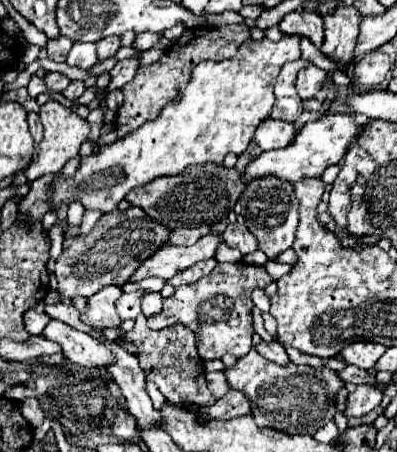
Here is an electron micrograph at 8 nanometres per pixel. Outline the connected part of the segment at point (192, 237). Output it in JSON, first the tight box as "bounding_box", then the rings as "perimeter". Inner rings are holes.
{"bounding_box":[169,229,201,246],"perimeter":[[[175,229],[169,237],[169,245],[191,246],[201,239],[201,231],[199,229]]]}

